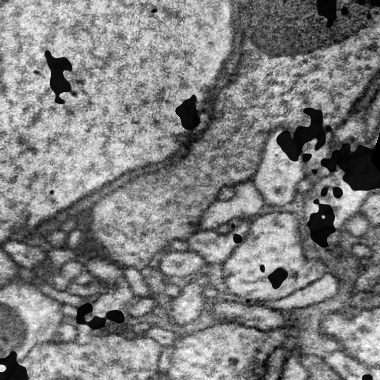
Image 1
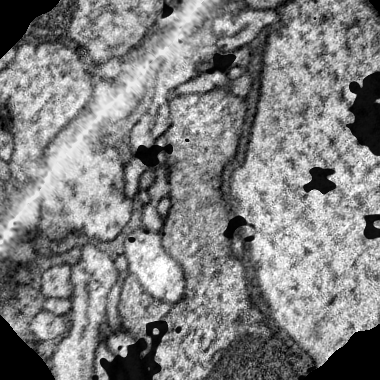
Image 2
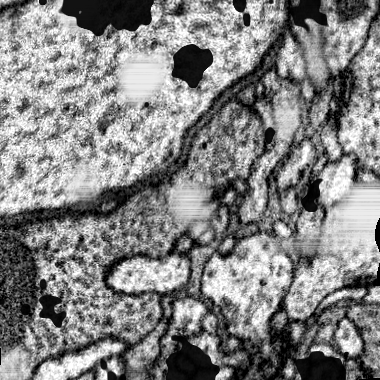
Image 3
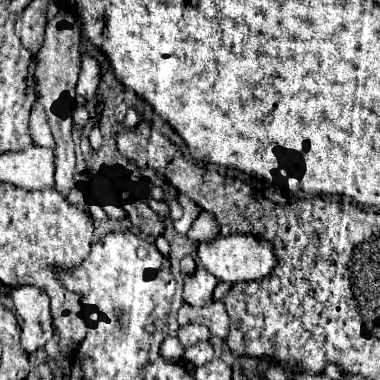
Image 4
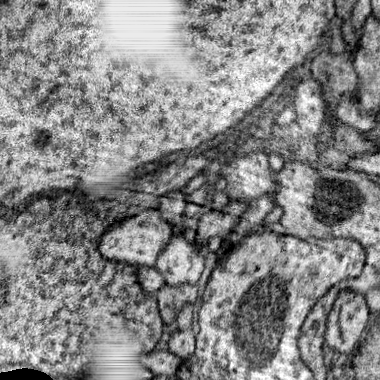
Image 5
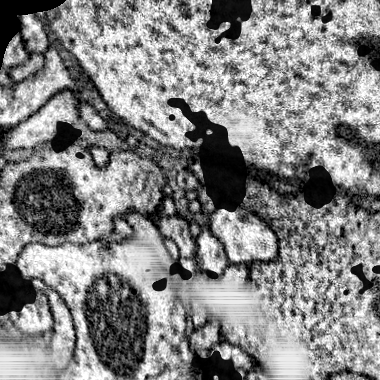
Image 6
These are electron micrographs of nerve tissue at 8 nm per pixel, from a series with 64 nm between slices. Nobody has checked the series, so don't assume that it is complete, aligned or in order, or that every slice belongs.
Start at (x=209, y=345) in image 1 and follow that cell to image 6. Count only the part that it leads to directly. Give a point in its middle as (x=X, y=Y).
(x=57, y=199)

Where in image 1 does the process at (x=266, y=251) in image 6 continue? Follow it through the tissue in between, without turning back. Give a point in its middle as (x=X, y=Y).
(x=282, y=168)

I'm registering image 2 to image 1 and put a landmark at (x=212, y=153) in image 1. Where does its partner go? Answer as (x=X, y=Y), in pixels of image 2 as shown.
(x=205, y=227)

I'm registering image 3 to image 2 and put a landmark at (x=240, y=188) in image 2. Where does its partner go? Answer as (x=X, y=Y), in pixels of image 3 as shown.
(x=158, y=159)

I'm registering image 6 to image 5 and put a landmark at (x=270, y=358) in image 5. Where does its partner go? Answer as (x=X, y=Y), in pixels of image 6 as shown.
(x=107, y=359)

